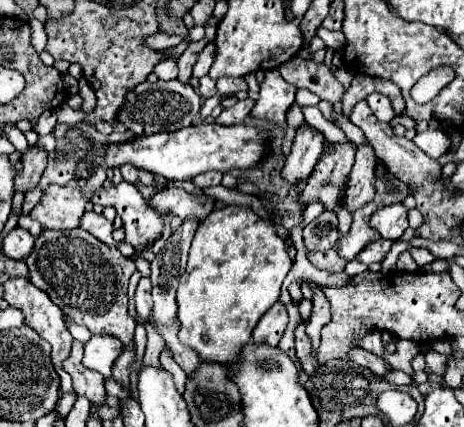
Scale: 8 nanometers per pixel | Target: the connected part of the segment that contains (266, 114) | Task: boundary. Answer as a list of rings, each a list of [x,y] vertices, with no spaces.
[[[269,69],[265,71],[265,79],[261,81],[261,91],[259,99],[253,107],[253,117],[261,121],[269,121],[273,125],[279,125],[285,129],[285,113],[295,103],[295,87],[283,81],[279,75],[279,69]]]

